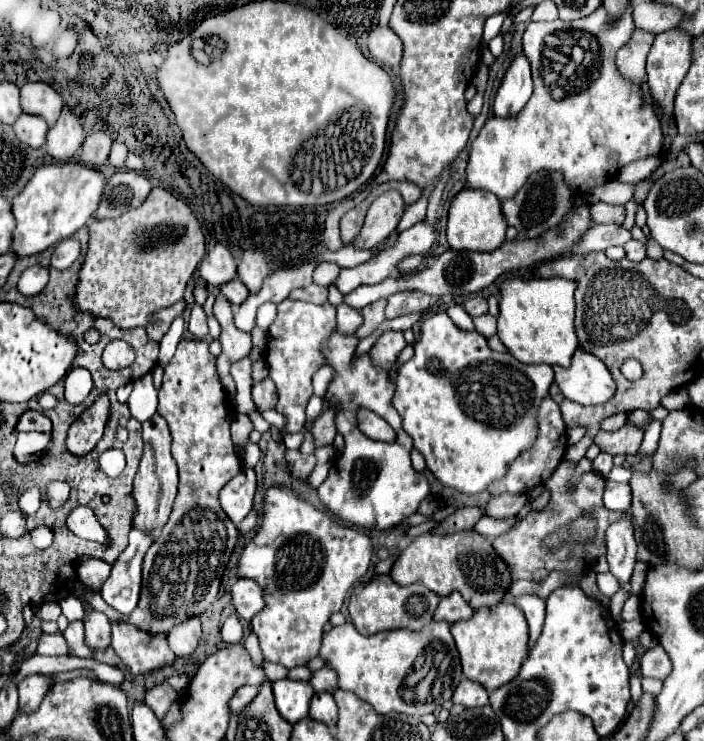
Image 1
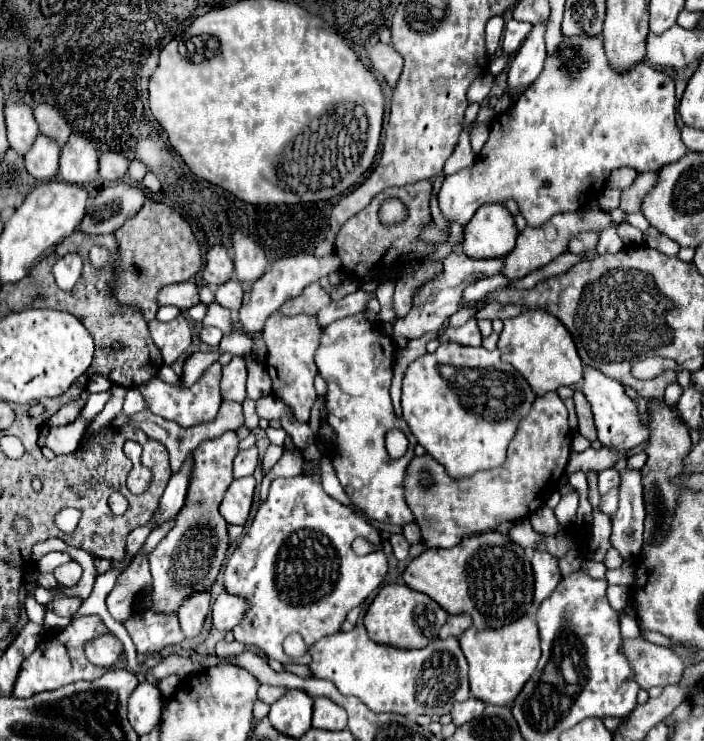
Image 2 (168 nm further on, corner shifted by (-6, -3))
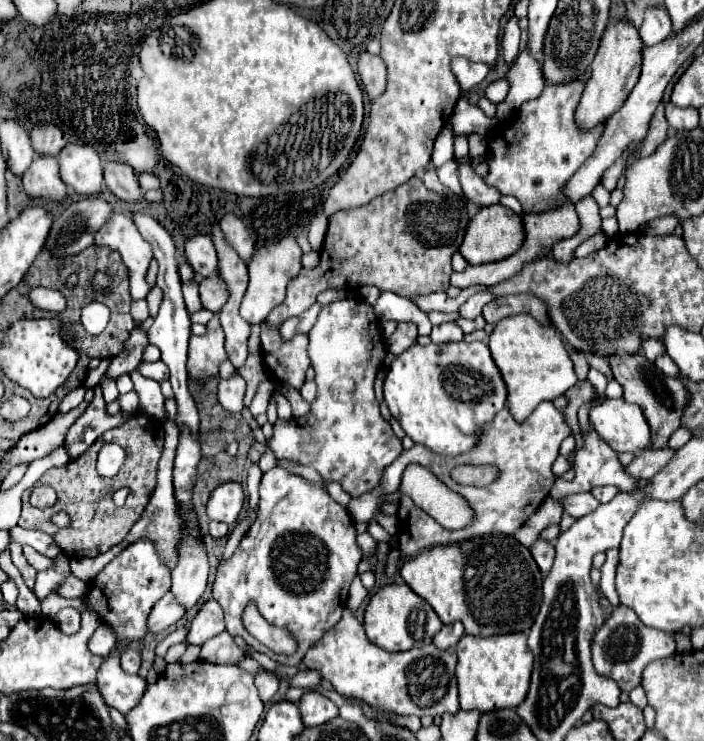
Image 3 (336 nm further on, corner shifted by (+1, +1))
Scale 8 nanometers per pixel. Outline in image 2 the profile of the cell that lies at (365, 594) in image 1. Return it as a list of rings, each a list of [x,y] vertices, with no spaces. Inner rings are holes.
[[[385,585],[373,599],[365,613],[365,629],[369,637],[379,645],[393,645],[397,649],[421,649],[437,639],[439,629],[447,621],[445,609],[441,609],[431,597],[409,589],[407,585]]]

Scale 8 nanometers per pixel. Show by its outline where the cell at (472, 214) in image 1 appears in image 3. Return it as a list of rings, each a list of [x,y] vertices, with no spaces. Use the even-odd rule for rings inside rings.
[[[488,205],[482,207],[476,217],[470,219],[462,245],[460,245],[460,253],[464,255],[464,259],[470,265],[482,265],[482,263],[492,263],[492,261],[500,261],[510,257],[512,253],[518,251],[518,247],[522,245],[524,233],[522,233],[522,219],[520,215],[516,215],[514,211],[510,211],[508,207],[502,205]]]

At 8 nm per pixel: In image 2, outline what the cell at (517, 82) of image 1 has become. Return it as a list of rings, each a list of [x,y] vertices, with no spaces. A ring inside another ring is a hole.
[[[535,23],[527,39],[523,41],[521,49],[513,55],[511,59],[511,69],[509,69],[509,93],[517,87],[529,87],[533,85],[535,77],[539,77],[543,63],[545,63],[545,31],[547,23]]]

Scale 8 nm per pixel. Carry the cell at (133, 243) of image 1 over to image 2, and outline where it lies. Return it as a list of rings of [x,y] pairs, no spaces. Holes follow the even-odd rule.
[[[145,201],[141,211],[125,221],[115,237],[119,241],[119,283],[115,287],[115,297],[123,305],[135,305],[143,311],[145,321],[153,321],[159,309],[157,293],[161,287],[171,283],[181,283],[197,275],[203,265],[199,243],[189,227],[189,223],[165,203]]]

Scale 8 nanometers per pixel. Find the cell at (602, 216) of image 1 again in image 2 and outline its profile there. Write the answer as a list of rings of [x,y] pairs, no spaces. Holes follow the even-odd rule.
[[[589,211],[589,213],[557,213],[553,215],[549,221],[545,221],[543,225],[539,227],[525,227],[519,237],[517,237],[517,245],[513,249],[513,253],[509,253],[509,257],[505,257],[503,261],[503,269],[501,269],[501,275],[511,279],[511,281],[517,281],[517,279],[523,279],[527,273],[547,265],[549,261],[553,261],[555,257],[567,253],[569,249],[569,241],[571,237],[575,237],[577,233],[583,233],[583,231],[603,231],[607,225],[611,223],[611,217],[605,213],[605,211]]]

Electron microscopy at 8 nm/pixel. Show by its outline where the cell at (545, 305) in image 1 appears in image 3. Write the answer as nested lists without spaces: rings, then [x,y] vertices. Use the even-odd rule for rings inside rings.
[[[514,315],[502,319],[490,339],[488,347],[508,387],[508,407],[516,421],[524,421],[542,401],[560,397],[566,389],[578,383],[570,353],[552,325],[542,325],[530,315]]]

